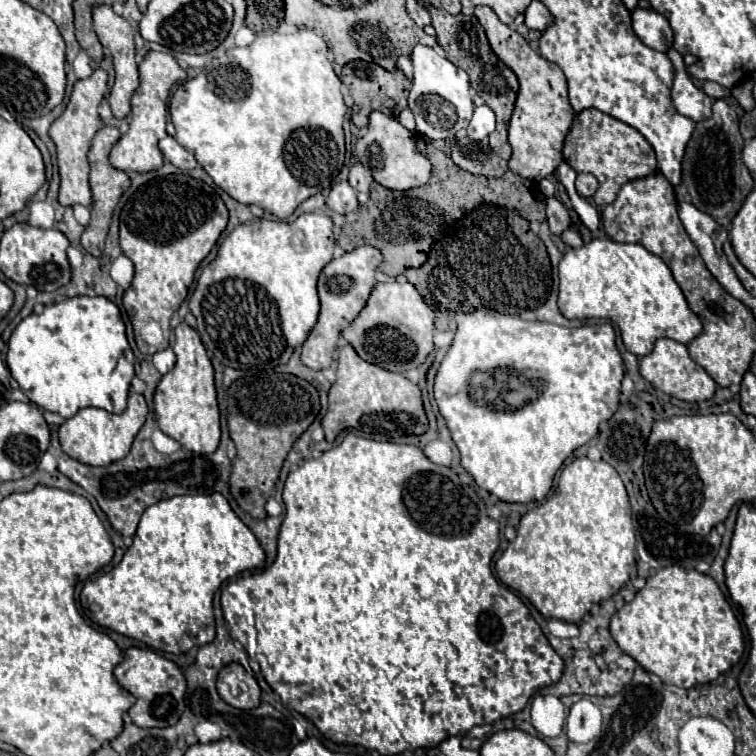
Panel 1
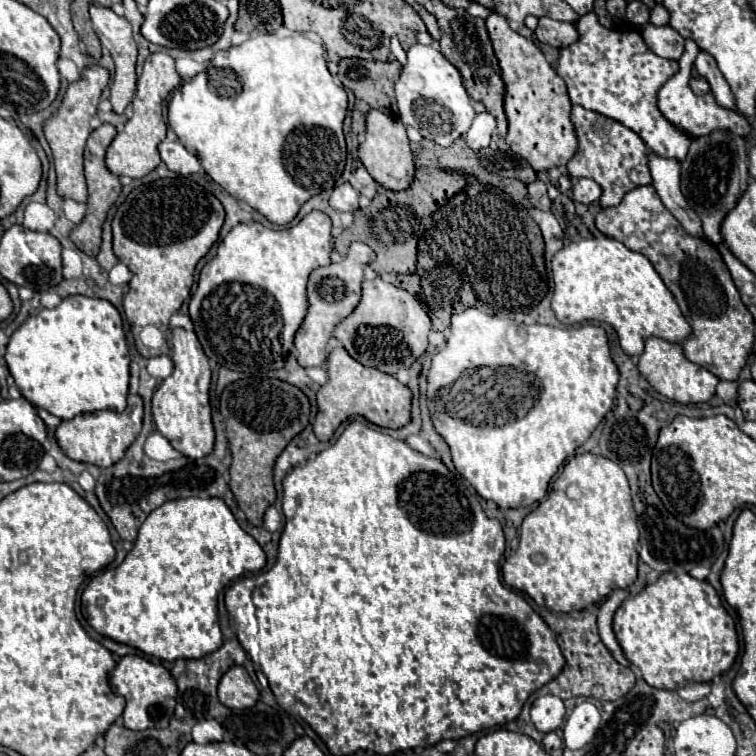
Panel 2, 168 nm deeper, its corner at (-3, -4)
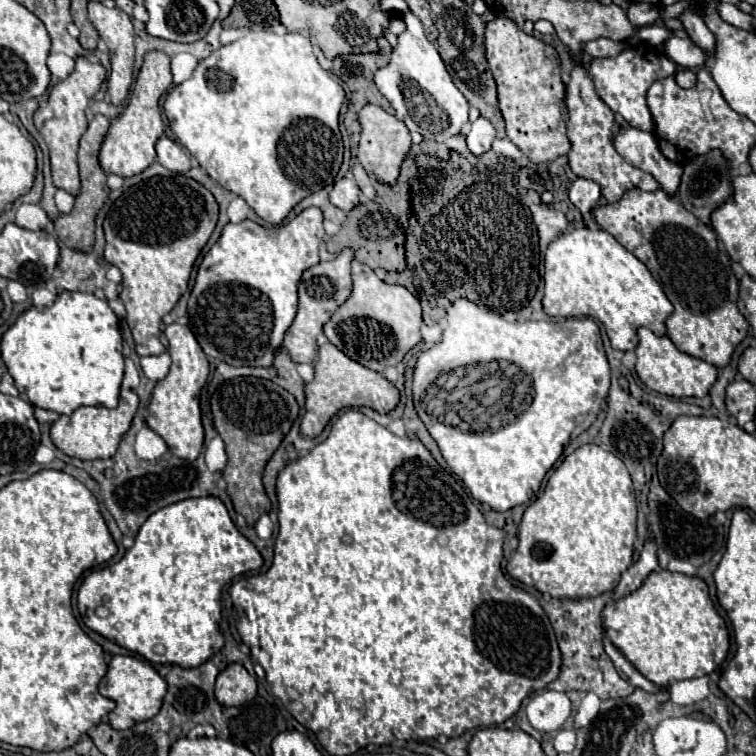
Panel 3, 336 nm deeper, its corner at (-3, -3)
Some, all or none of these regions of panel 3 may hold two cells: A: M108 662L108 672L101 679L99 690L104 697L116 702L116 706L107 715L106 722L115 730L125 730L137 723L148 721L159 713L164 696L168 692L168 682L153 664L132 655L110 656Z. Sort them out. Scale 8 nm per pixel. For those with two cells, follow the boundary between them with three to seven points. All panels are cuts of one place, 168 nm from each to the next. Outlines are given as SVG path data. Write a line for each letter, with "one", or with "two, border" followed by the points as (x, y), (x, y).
A: one

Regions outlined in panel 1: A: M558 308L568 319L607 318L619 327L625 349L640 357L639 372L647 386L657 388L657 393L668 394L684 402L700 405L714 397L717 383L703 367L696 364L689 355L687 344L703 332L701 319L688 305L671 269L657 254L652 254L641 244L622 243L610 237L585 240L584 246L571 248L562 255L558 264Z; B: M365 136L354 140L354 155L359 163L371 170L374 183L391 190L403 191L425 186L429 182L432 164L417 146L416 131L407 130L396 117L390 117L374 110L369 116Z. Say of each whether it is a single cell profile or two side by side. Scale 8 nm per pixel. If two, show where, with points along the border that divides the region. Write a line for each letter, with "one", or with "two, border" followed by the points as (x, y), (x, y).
A: two, border (686, 344), (670, 337), (660, 337), (653, 344), (652, 349), (640, 357)
B: one

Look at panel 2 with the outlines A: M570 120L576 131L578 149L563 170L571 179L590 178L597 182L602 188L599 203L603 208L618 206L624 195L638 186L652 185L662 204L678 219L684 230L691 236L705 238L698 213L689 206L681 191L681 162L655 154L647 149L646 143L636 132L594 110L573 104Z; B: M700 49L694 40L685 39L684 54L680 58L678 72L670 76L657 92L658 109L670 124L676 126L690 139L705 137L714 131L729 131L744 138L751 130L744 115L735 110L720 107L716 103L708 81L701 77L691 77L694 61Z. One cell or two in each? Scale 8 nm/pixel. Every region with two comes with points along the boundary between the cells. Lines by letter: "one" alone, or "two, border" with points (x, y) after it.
A: two, border (647, 149), (645, 151), (645, 158), (652, 178), (651, 184)
B: two, border (690, 76), (688, 85), (695, 93), (703, 94), (708, 90), (710, 91)

